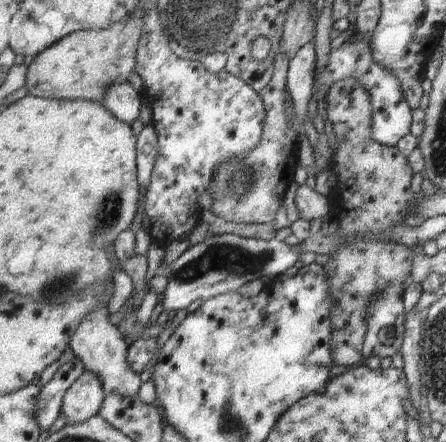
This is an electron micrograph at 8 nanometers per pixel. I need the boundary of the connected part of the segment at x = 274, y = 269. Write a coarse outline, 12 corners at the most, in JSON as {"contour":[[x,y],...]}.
{"contour":[[332,232],[290,246],[225,233],[166,270],[163,310],[281,276],[302,252],[330,254]]}

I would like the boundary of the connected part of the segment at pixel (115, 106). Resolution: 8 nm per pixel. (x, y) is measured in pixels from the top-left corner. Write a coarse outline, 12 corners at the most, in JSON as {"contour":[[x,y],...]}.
{"contour":[[127,81],[106,87],[102,104],[131,127],[142,94]]}

